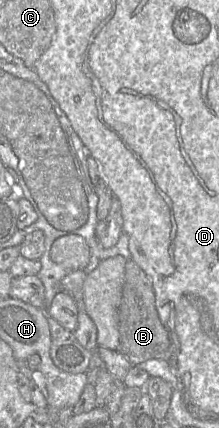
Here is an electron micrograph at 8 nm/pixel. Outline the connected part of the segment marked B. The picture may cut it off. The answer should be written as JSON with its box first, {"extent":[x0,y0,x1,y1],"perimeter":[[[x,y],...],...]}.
{"extent":[117,259,171,366],"perimeter":[[[131,259],[125,265],[124,284],[118,307],[120,343],[117,352],[123,354],[132,366],[150,359],[168,361],[171,357],[168,333],[161,324],[156,307],[151,280]]]}

